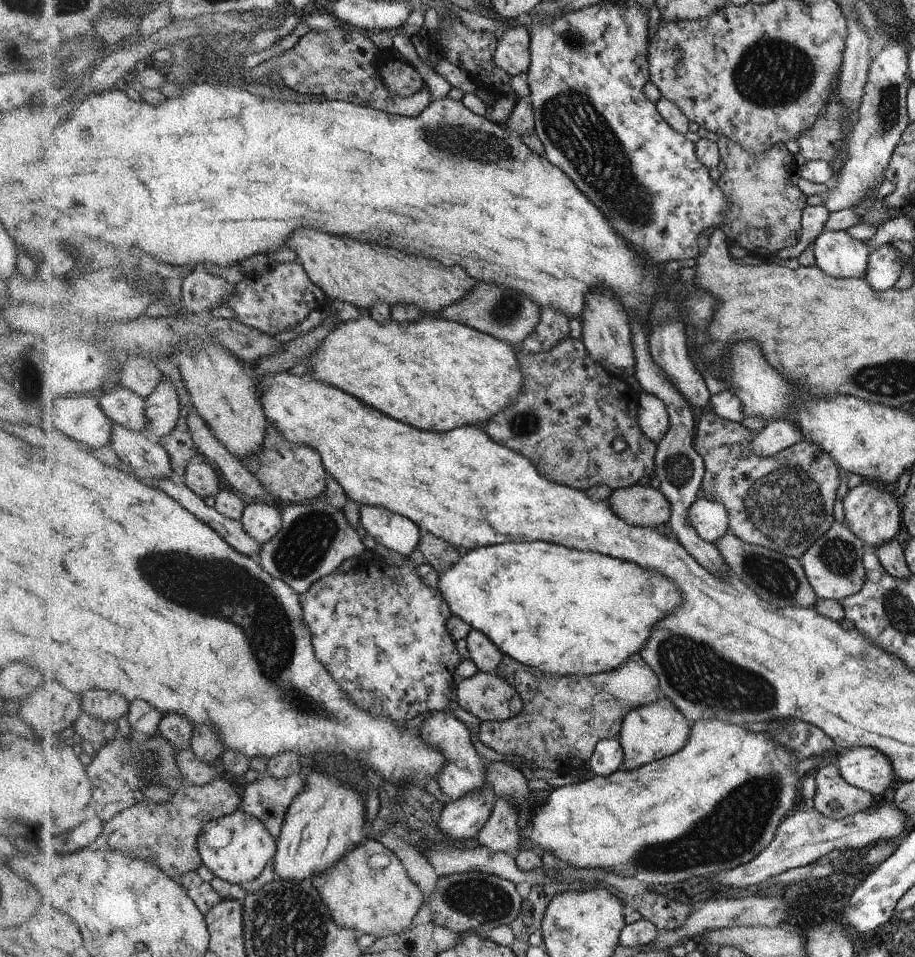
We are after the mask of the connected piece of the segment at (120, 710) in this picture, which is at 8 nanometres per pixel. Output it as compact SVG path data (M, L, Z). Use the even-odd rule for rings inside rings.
M97 688L84 694L83 710L104 722L118 720L131 711L131 700L124 694Z

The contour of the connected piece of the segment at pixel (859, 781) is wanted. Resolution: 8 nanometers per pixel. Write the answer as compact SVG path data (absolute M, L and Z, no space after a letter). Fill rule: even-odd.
M854 747L838 756L842 775L852 786L868 791L874 797L884 794L894 782L891 759L872 747Z

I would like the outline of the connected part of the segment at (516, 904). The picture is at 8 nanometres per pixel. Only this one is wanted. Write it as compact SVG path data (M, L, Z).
M481 872L454 873L442 876L427 901L430 922L442 924L451 933L478 931L488 934L500 925L510 924L522 908L522 898L508 879Z

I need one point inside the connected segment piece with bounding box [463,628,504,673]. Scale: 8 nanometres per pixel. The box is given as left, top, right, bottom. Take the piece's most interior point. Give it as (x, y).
(486, 655)

